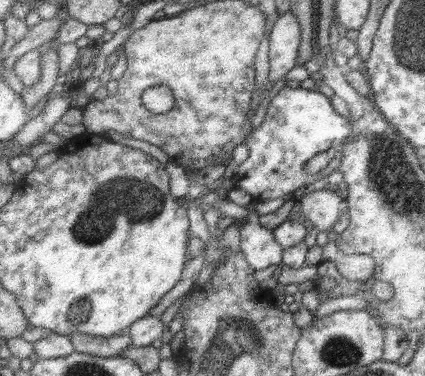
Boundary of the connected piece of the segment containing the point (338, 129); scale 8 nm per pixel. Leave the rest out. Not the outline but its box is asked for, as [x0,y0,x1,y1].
[234,86,350,202]

